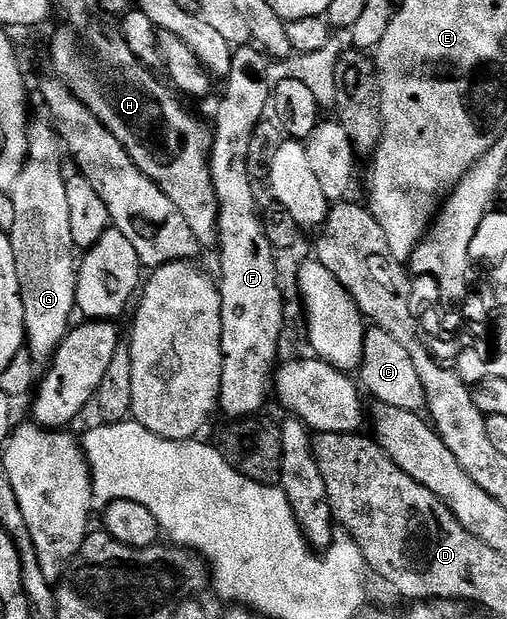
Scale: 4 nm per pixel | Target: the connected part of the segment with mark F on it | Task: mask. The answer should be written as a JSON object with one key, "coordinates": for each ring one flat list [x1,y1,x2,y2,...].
{"coordinates":[[257,46,235,47,234,57,232,58,232,70,228,77,230,85,226,88,226,93,222,96,222,101,218,104,218,113,212,119,212,131,214,134,214,147,210,152,210,173,214,178,214,189,218,198,218,239,217,243,222,244,222,280,220,279,220,291,222,293,222,381,220,382,220,394,218,395,218,403,220,412,230,416,226,418,254,418,259,415,258,412,266,404,266,399,272,396,272,377,276,371,278,360,278,343,282,340,282,327,286,324,286,304,282,301,282,288,278,285,278,264,274,261,276,257,276,249,268,242,268,234,264,234,264,226,260,215,260,207,258,208,258,200,254,197,255,181,250,179,250,171,248,170,248,146,252,146,252,134,256,130,256,126,262,123,267,115,266,107,272,104,272,80,270,84,270,76,266,71,269,70,271,61,267,55]]}

